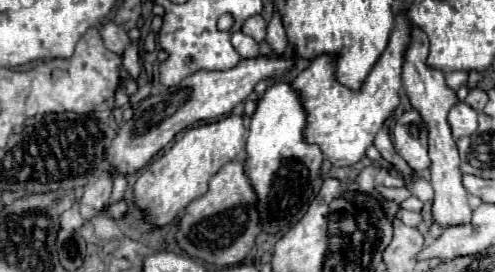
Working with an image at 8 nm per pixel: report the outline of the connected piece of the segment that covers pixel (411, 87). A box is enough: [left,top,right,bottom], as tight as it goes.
[403,28,473,226]

